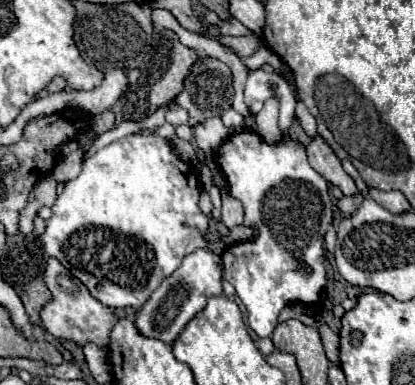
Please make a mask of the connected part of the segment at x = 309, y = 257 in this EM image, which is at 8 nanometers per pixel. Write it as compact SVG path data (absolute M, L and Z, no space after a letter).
M252 70L245 85L245 100L251 113L258 113L263 106L263 101L270 98L270 82L278 84L278 98L280 98L279 128L282 132L282 140L278 144L264 142L256 132L240 132L230 136L218 150L218 162L220 168L226 174L228 190L234 198L238 198L244 204L244 224L256 226L260 230L258 240L246 240L240 244L232 244L222 254L223 278L226 278L234 288L240 300L244 302L248 310L248 324L250 328L260 336L270 336L278 324L278 314L282 306L288 302L302 302L308 306L314 306L320 300L320 292L326 284L326 268L324 268L324 232L332 220L334 212L334 200L330 198L328 182L310 166L306 158L304 144L292 140L288 136L288 128L294 118L296 98L290 90L288 82L278 72L264 72L264 70Z

